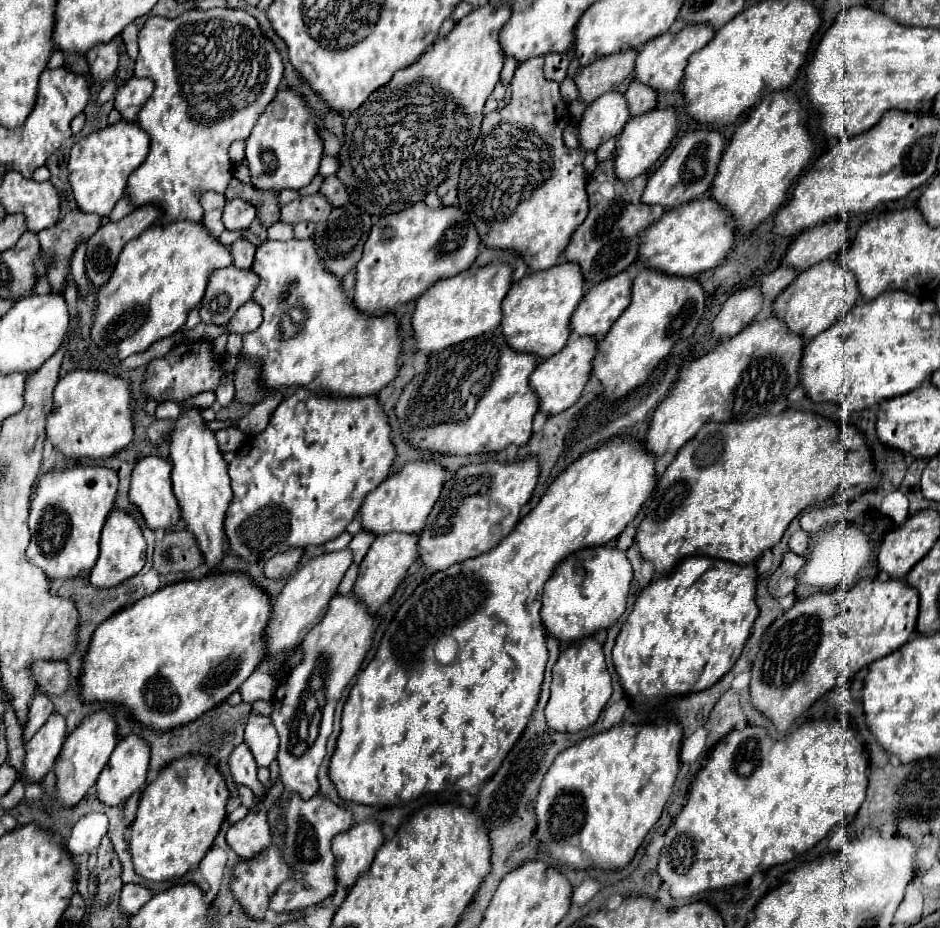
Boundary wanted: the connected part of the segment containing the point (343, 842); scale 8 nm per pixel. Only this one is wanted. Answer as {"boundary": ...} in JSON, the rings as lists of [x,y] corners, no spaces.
{"boundary":[[[366,820],[336,836],[336,840],[332,840],[332,852],[336,856],[336,878],[350,888],[356,878],[368,870],[382,842],[384,836],[376,820]]]}

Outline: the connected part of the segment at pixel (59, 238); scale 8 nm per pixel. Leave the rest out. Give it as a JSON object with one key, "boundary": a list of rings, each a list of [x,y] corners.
{"boundary":[[[68,214],[64,220],[60,220],[56,226],[42,230],[38,234],[40,248],[46,254],[52,254],[56,258],[56,264],[52,270],[48,270],[48,280],[54,286],[54,292],[62,292],[66,276],[68,276],[68,260],[80,240],[90,238],[100,228],[100,216],[96,214]]]}

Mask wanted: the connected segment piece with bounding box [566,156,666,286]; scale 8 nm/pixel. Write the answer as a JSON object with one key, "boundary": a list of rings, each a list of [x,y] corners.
{"boundary":[[[614,156],[598,162],[596,170],[590,174],[586,188],[590,196],[590,214],[576,228],[566,248],[566,260],[578,262],[582,266],[588,286],[598,284],[636,262],[640,250],[640,232],[660,220],[666,212],[662,206],[648,206],[640,200],[648,178],[650,174],[646,172],[644,176],[636,176],[636,180],[616,180]]]}

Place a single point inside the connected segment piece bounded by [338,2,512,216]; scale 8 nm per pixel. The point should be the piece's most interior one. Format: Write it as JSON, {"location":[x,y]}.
{"location":[410,135]}

